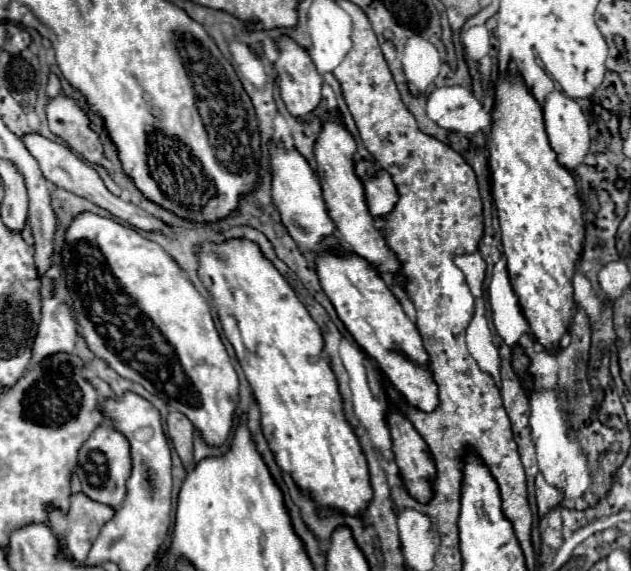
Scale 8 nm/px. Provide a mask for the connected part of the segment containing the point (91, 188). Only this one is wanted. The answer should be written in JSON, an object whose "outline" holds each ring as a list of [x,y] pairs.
{"outline":[[[26,134],[26,136],[22,136],[22,142],[28,146],[30,154],[32,154],[32,156],[36,158],[36,162],[40,164],[40,170],[42,170],[44,178],[46,178],[48,182],[52,182],[54,186],[58,186],[58,188],[62,188],[62,190],[68,190],[68,192],[72,192],[72,194],[76,194],[76,196],[82,196],[82,198],[98,204],[100,208],[104,208],[104,210],[108,210],[112,216],[128,222],[128,224],[134,226],[136,230],[142,230],[142,232],[160,232],[160,230],[166,230],[166,228],[162,228],[162,222],[160,222],[160,220],[156,220],[154,216],[146,214],[146,212],[144,212],[142,208],[138,208],[136,204],[124,202],[124,200],[120,200],[118,196],[110,194],[108,188],[104,186],[104,182],[100,180],[100,176],[96,174],[96,170],[94,170],[92,166],[88,166],[86,162],[82,162],[70,148],[66,148],[66,146],[62,146],[62,144],[58,144],[58,142],[52,142],[52,140],[48,140],[48,138],[40,136],[40,134]]]}

